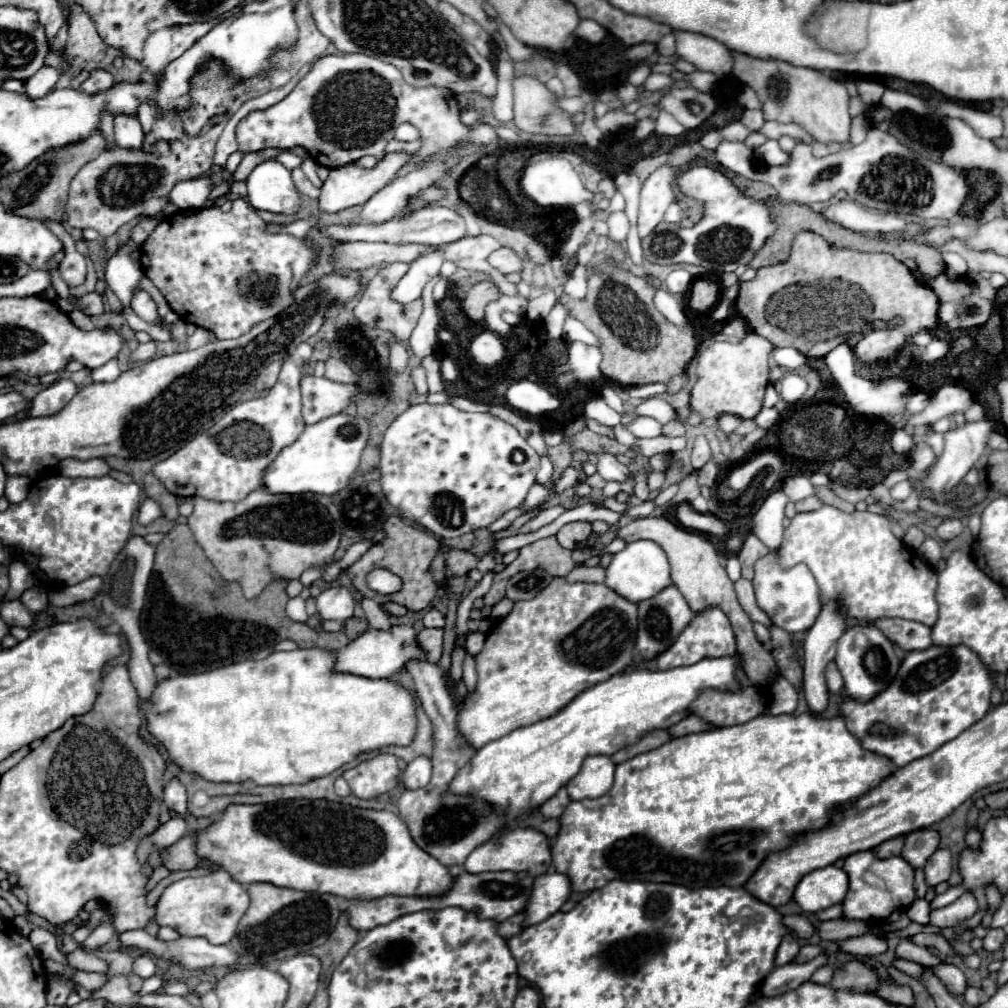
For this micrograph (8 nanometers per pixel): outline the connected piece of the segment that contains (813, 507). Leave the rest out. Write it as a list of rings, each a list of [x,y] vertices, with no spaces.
[[[811,495],[811,497],[807,497],[807,499],[797,501],[797,503],[795,503],[795,509],[797,509],[799,513],[801,513],[801,511],[817,511],[821,505],[823,505],[823,503],[821,503],[815,495]]]

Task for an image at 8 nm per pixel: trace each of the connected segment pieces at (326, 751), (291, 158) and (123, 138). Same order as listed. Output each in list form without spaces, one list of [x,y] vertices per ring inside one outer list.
[[[309,647],[309,649],[295,649],[295,651],[279,651],[271,653],[269,657],[261,661],[241,661],[231,663],[229,667],[219,667],[217,671],[205,671],[197,675],[177,675],[169,677],[157,683],[153,695],[149,701],[143,701],[143,715],[147,717],[151,735],[157,737],[159,743],[165,745],[169,757],[185,771],[197,773],[205,777],[207,781],[215,783],[241,783],[241,781],[253,781],[257,785],[303,785],[313,779],[325,777],[333,771],[337,771],[341,765],[351,763],[361,753],[371,753],[385,749],[389,745],[405,747],[413,741],[415,729],[417,729],[417,701],[411,689],[395,683],[393,679],[367,679],[351,673],[339,673],[333,669],[335,665],[335,653],[321,647]]]
[[[281,151],[277,157],[273,157],[275,161],[279,161],[281,165],[285,165],[287,169],[293,169],[293,167],[299,167],[301,165],[301,157],[297,157],[295,153],[291,153],[291,151]]]
[[[137,115],[115,117],[115,145],[121,149],[141,149],[145,141]]]

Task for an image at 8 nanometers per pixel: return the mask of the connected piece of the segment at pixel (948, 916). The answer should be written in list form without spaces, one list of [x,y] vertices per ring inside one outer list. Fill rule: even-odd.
[[[967,891],[951,905],[941,907],[941,909],[933,909],[931,911],[931,925],[939,927],[939,929],[951,927],[951,925],[957,925],[965,919],[971,919],[975,913],[977,913],[977,899],[973,895],[969,895],[969,891]]]

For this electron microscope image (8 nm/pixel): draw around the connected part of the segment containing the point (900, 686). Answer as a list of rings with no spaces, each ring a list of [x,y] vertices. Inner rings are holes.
[[[933,645],[933,647],[925,649],[925,651],[911,651],[911,653],[907,653],[907,657],[903,659],[895,681],[881,695],[877,695],[873,701],[859,703],[859,701],[853,701],[853,699],[845,697],[845,701],[841,705],[841,711],[843,711],[843,717],[847,719],[849,731],[861,739],[865,749],[893,759],[893,763],[897,767],[905,767],[907,763],[933,753],[935,749],[939,749],[941,745],[945,745],[947,741],[951,741],[959,733],[963,733],[967,727],[971,727],[973,723],[983,719],[985,713],[991,707],[989,699],[991,699],[993,685],[995,685],[995,681],[993,681],[991,671],[979,659],[979,655],[975,651],[971,651],[969,647],[965,647],[965,645],[935,647]],[[877,721],[887,723],[893,731],[897,731],[897,737],[881,739],[881,737],[869,735],[871,725],[877,723]]]

